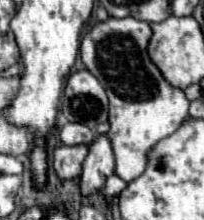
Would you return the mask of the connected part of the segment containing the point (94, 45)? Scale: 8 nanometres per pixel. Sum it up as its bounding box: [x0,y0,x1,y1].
[80,18,188,182]

